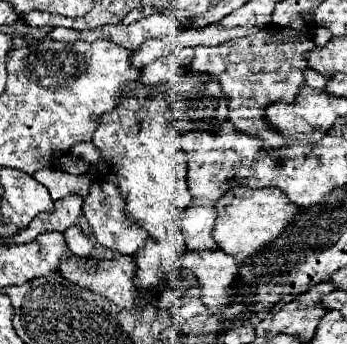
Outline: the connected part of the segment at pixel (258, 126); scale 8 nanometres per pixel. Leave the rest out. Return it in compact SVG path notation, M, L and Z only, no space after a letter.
M271 25L266 29L264 41L260 41L260 33L256 33L254 37L234 39L218 47L196 47L190 69L206 73L220 83L222 95L228 100L228 120L237 131L266 141L268 149L274 149L286 143L286 137L278 135L264 123L262 109L274 101L294 101L300 87L304 85L304 53L308 53L314 47L315 44L307 31L290 28L280 30L280 27Z

